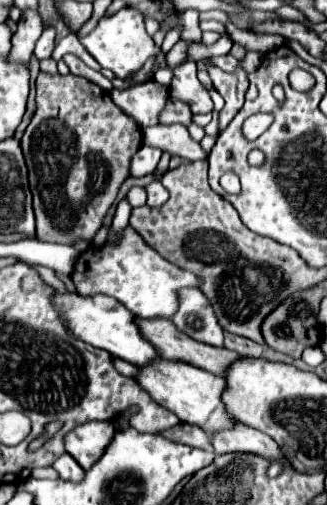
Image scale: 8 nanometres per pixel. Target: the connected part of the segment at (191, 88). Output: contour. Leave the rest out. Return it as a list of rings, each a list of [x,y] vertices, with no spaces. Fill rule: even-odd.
[[[187,59],[173,69],[173,79],[169,85],[171,97],[183,99],[191,105],[193,113],[211,113],[213,111],[213,99],[209,91],[199,83],[197,79],[197,65],[195,61]]]

